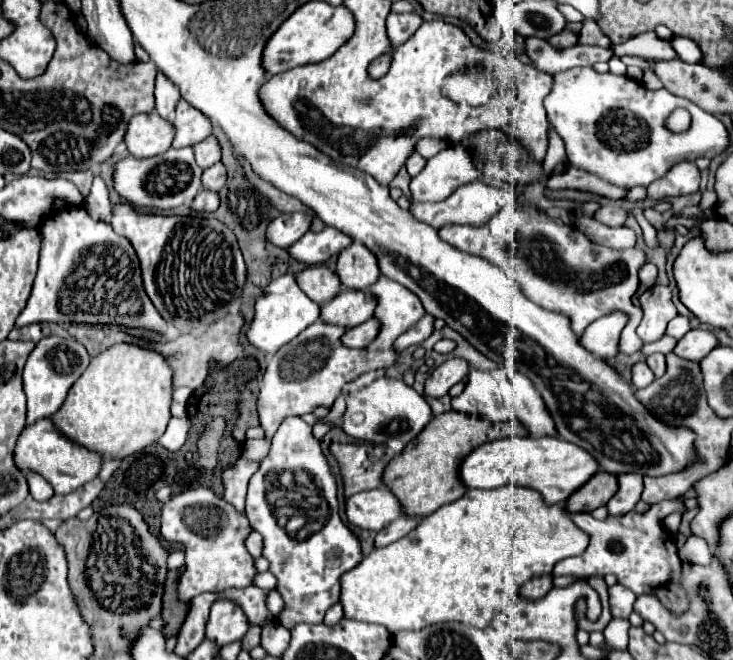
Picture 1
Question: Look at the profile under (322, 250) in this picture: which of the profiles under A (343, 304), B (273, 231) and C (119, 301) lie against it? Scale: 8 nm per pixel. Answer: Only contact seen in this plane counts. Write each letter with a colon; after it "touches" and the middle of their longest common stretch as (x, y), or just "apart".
A: apart
B: touches (298, 239)
C: apart

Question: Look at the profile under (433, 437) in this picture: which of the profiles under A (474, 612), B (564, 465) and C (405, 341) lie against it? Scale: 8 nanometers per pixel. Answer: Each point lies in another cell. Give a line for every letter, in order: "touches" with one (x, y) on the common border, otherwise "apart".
A: touches (441, 506)
B: touches (479, 446)
C: apart

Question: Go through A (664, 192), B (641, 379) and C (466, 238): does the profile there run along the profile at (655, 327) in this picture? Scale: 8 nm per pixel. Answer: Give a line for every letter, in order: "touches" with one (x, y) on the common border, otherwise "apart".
A: apart
B: apart
C: touches (641, 315)

